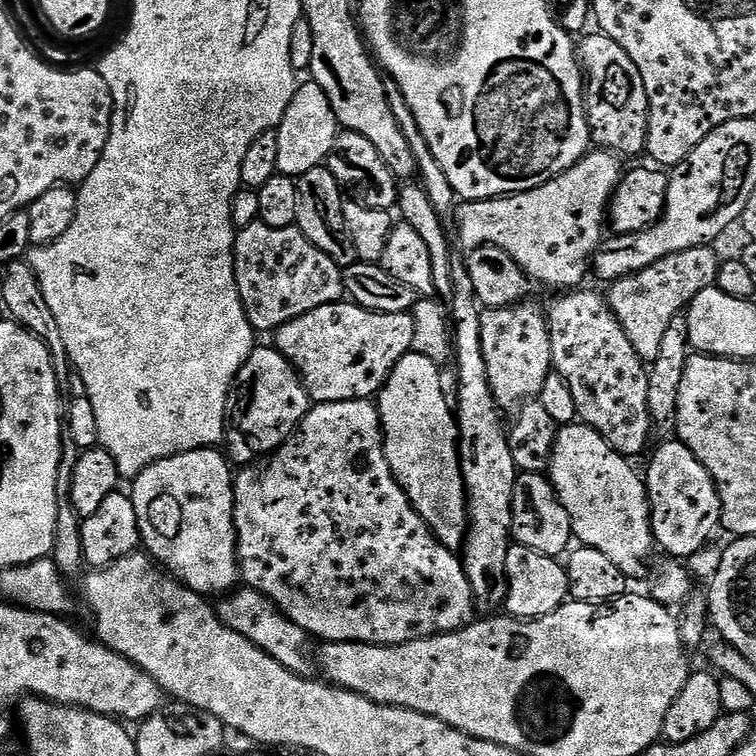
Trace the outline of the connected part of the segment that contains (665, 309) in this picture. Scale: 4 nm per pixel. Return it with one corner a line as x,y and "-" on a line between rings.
701,246
658,258
658,262
646,266
646,270
623,276
607,285
606,299
610,310
622,324
622,330
626,332
626,338
630,338
638,358
645,362
658,358
662,334
666,334
670,318
681,315
692,300
702,294
702,290
715,285
722,256
714,249
712,246

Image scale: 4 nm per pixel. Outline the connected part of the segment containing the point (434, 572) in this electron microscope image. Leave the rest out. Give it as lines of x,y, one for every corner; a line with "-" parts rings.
351,400
350,402
330,402
329,404
313,403
296,428
294,435
281,448
263,462
241,467
235,473
232,489
234,490
234,522
236,523
236,556
240,560
240,575
243,583
247,587
261,592
270,602
274,602
277,610
286,618
290,618
290,622
302,626
302,630
306,630
309,637
315,638
317,641
320,639
320,642
331,642
333,644
405,644
415,640
425,640
431,636
441,636
443,632
456,632
473,619
474,601
468,575
464,569
464,561
453,549
442,546
442,542
436,540
436,535
428,529
424,519
414,510
410,498
406,498
402,486
398,486
398,482
384,457
384,434
380,430
380,409
372,400

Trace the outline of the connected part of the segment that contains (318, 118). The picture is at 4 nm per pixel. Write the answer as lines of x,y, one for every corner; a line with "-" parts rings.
315,86
297,87
290,106
286,106
286,114
280,127
275,129
275,134
278,138
279,175
298,178
306,174
306,170
321,167
327,161
338,135
336,116
322,90

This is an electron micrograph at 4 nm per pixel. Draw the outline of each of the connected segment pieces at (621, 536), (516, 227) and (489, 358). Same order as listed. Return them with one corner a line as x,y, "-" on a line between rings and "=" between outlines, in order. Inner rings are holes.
575,423
563,425
557,431
554,450
552,451
552,464
549,466
547,475
552,481
554,490
566,506
566,514
570,514
573,537
583,547
599,550
606,554
618,570
629,578
640,576
644,572
644,563
651,558
656,548
656,539
652,533
652,515
650,514
650,502
648,501
648,485
645,477
640,476
632,469
633,461
629,457
618,454
588,424
=
589,150
573,168
558,178
546,182
529,192
518,192
511,196
497,196
494,200
469,200
455,209
456,236
464,250
481,248
493,244
495,248
540,248
540,280
548,288
576,290
581,287
584,275
589,275
590,261
600,241
606,236
606,213
612,195
620,185
622,175
621,157
615,152
=
528,303
482,311
482,355
486,358
486,374
496,403
504,410
519,406
525,400
537,399
546,378
554,370
545,309

